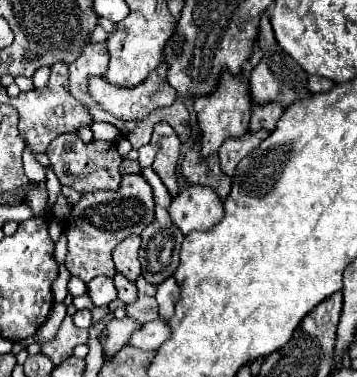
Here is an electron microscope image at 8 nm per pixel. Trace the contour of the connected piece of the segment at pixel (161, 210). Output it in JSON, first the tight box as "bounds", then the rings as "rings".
{"bounds":[139,167,183,285],"rings":[[[147,167],[141,171],[141,175],[147,179],[147,183],[153,187],[153,195],[155,195],[155,219],[149,227],[145,227],[145,231],[141,233],[141,249],[139,249],[139,261],[141,261],[141,275],[157,285],[161,281],[165,281],[167,277],[171,277],[169,273],[173,273],[173,269],[177,267],[177,261],[179,261],[179,251],[181,251],[181,243],[183,243],[183,235],[179,229],[173,229],[173,223],[169,221],[169,215],[167,215],[167,207],[169,207],[169,201],[171,201],[171,193],[167,191],[167,187],[163,185],[163,181],[159,179],[159,175]]]}

